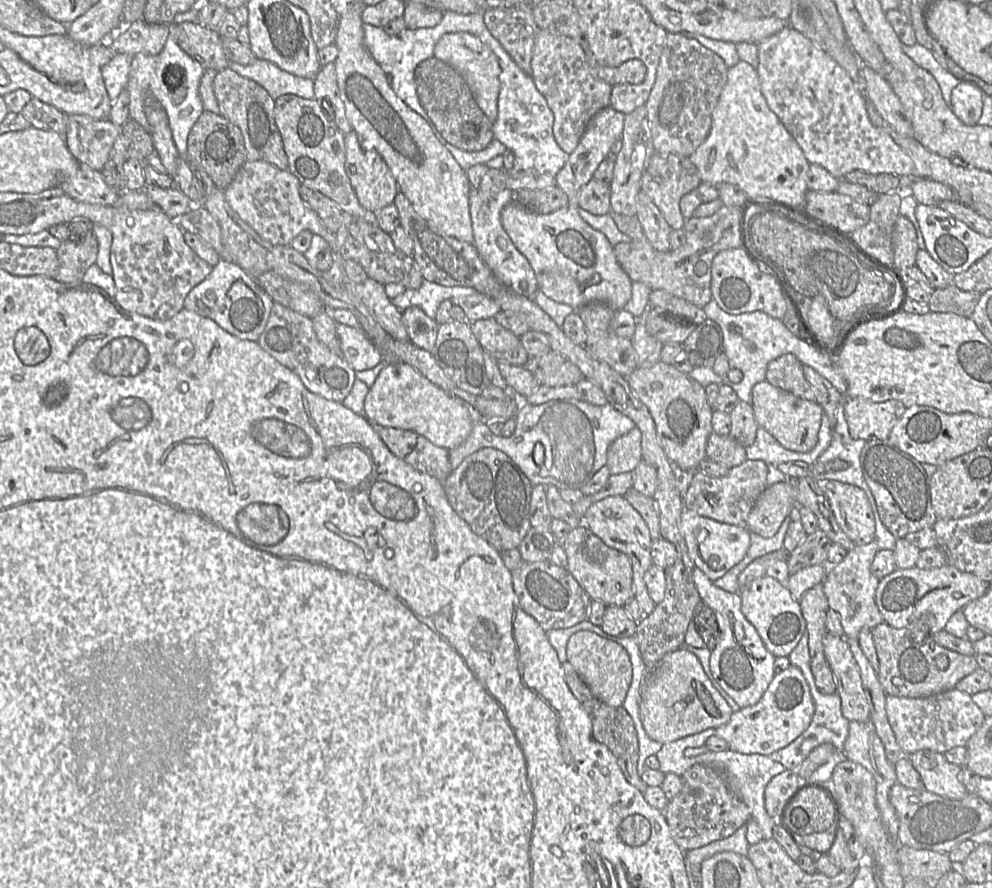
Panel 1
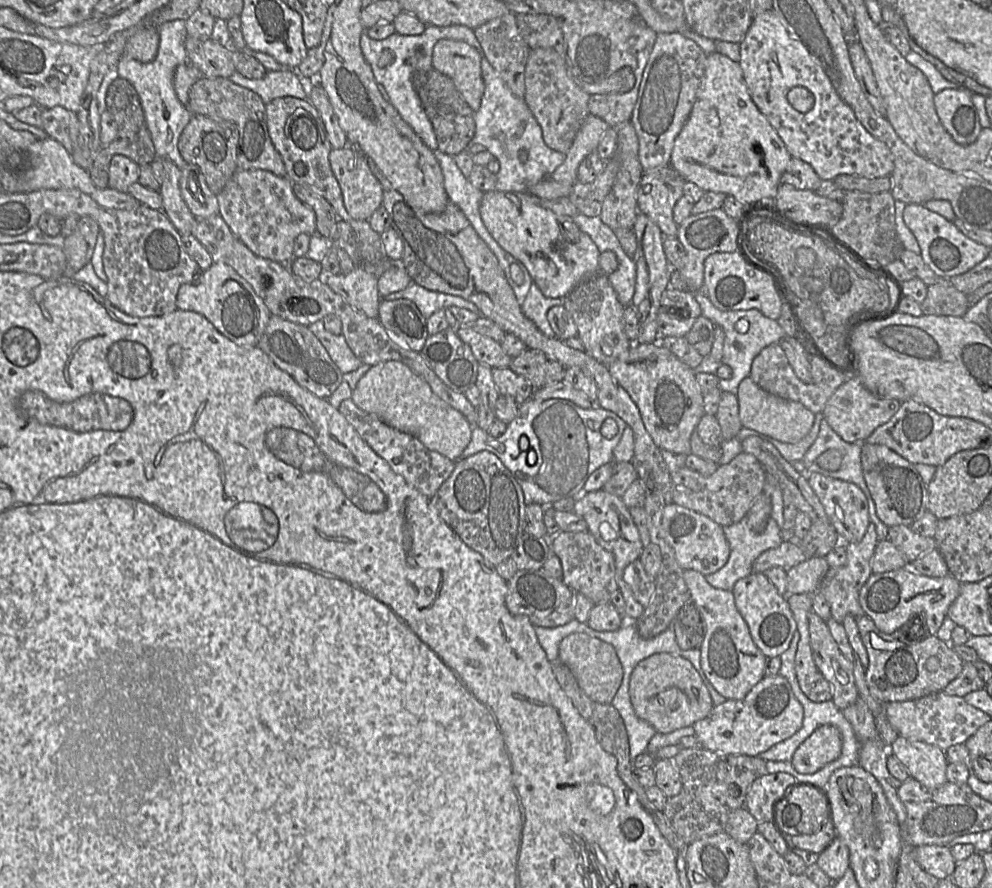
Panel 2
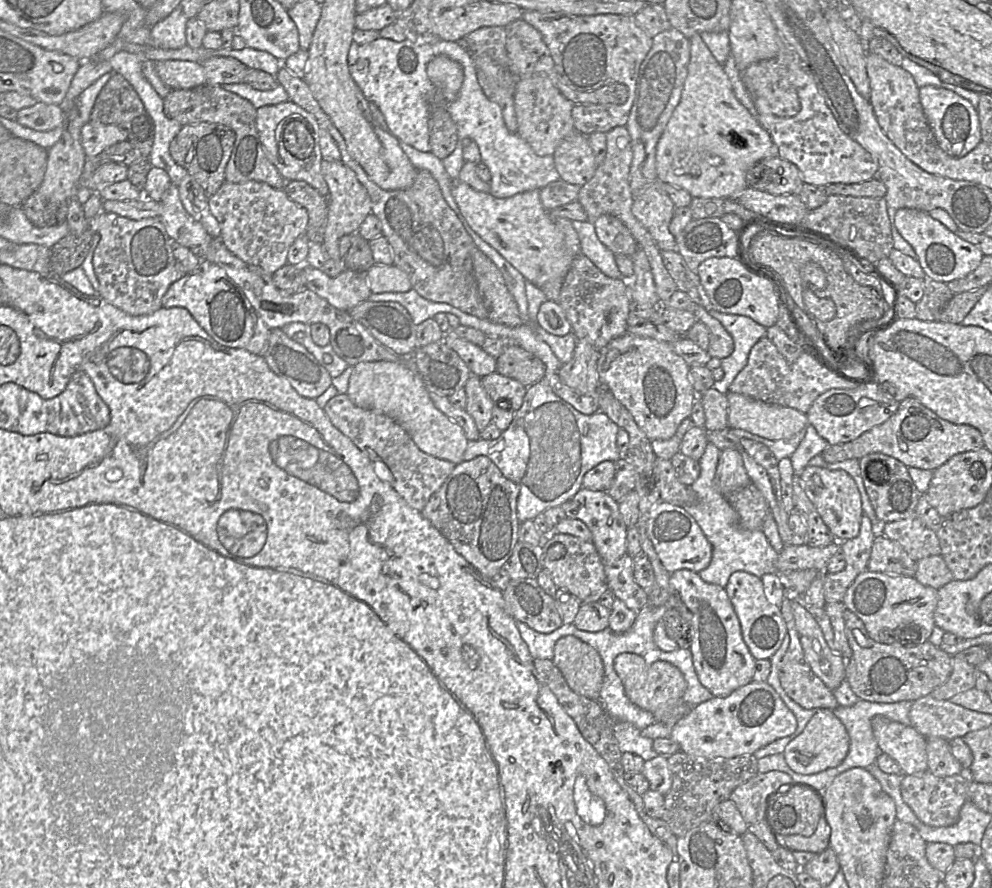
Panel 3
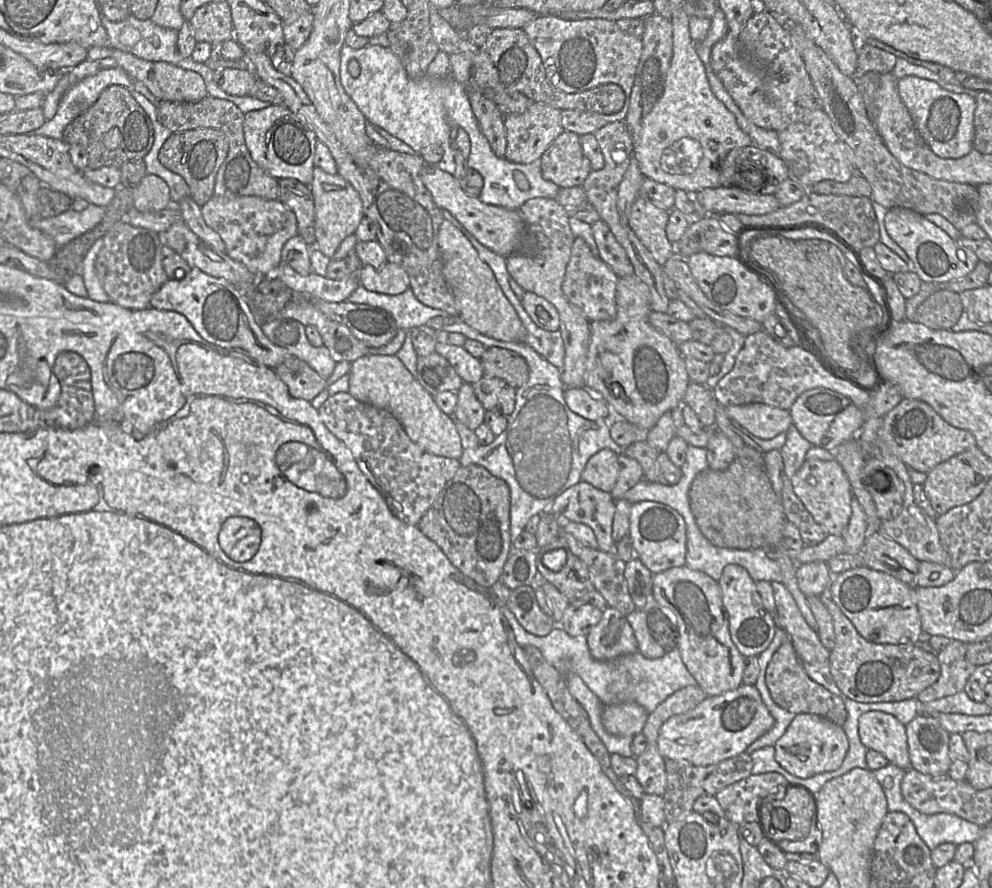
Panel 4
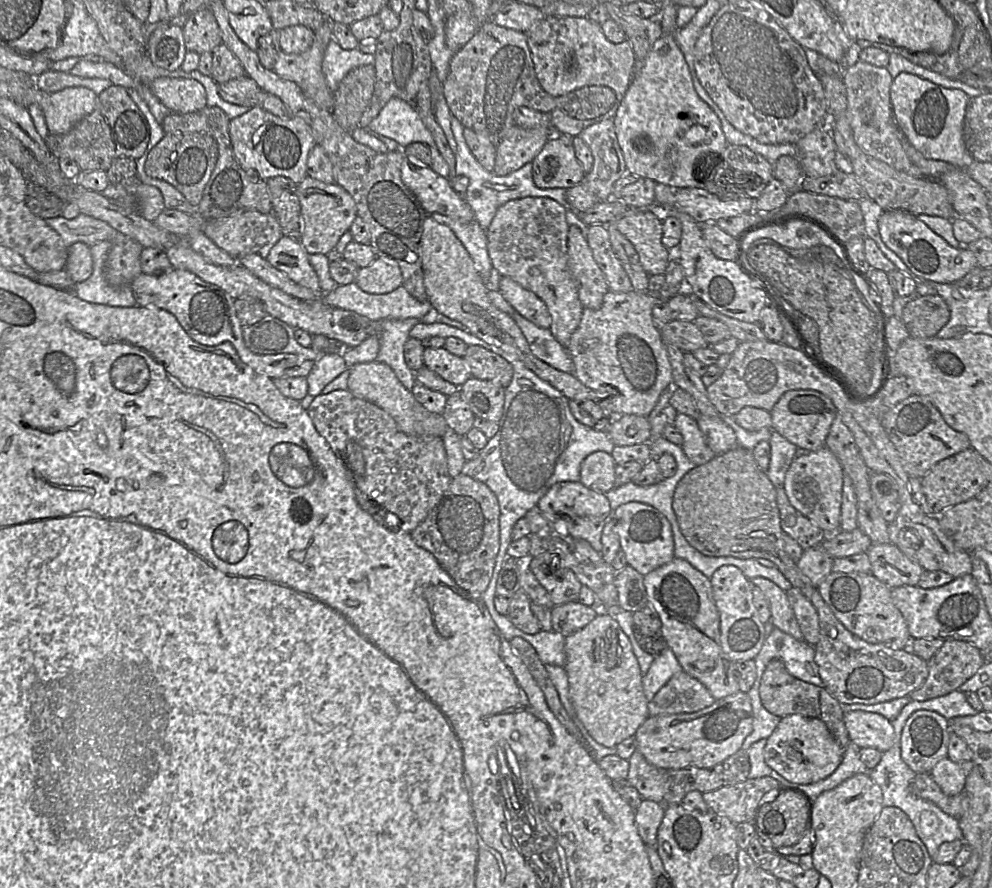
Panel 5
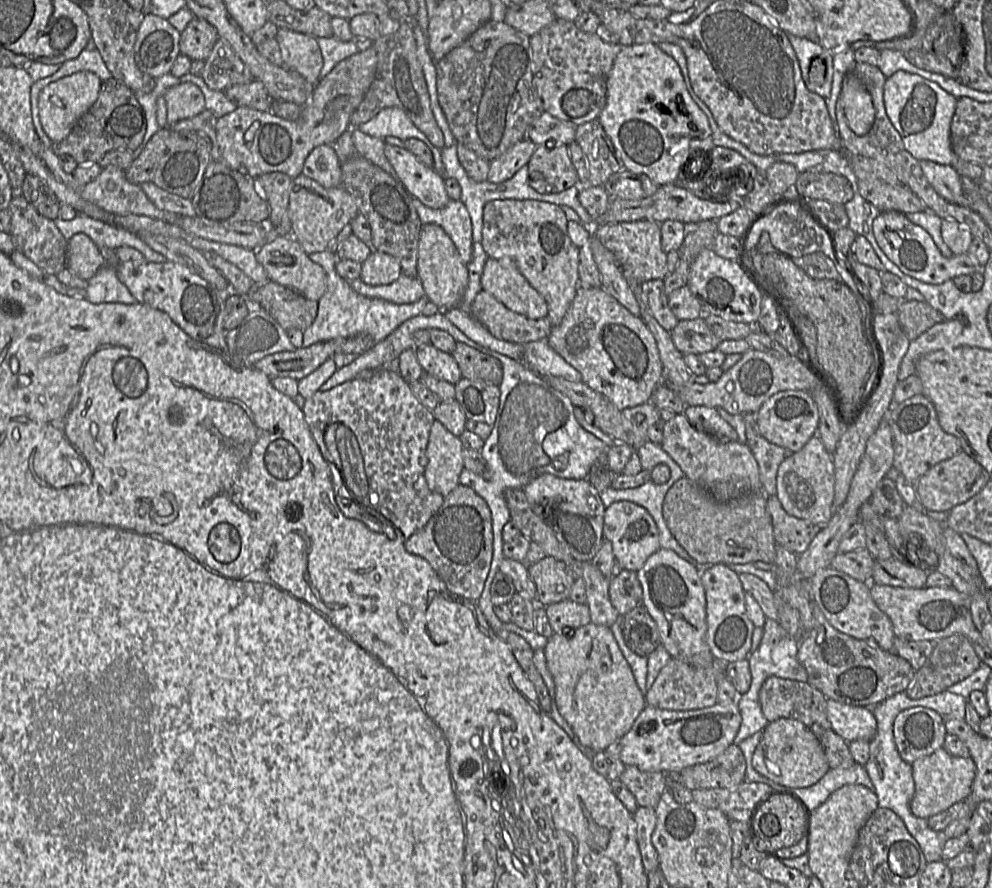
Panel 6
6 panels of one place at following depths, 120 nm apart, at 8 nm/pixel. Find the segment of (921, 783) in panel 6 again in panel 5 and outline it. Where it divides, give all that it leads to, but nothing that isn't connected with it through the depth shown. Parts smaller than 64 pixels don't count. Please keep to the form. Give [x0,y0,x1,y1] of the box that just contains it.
[929,757,971,796]

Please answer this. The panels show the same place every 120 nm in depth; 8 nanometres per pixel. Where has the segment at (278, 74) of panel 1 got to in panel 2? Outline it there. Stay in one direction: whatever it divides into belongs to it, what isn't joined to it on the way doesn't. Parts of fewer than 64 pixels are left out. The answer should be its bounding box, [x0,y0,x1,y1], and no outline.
[229,68,309,104]

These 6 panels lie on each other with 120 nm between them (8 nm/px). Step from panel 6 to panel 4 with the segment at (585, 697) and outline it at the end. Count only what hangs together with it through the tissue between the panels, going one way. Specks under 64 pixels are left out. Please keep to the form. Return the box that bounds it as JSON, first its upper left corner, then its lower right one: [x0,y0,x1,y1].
[586,606,648,736]

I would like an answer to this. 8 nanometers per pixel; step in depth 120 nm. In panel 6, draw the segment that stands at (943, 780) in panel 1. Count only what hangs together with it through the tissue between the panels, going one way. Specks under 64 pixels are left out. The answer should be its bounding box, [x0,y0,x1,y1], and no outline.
[826,699,876,743]

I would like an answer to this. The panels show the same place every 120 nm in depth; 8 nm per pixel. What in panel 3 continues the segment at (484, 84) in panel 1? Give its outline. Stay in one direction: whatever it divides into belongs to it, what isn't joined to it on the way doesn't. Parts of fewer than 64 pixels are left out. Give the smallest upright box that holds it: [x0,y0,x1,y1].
[426,55,464,103]

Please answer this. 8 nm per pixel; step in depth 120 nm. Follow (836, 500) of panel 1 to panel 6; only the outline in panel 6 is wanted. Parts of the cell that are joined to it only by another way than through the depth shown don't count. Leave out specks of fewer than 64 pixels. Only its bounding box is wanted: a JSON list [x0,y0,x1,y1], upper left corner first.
[776,434,835,527]

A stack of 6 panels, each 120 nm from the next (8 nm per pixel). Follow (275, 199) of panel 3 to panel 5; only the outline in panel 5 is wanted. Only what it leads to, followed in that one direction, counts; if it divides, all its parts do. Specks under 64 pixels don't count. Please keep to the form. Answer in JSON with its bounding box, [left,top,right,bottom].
[204,211,283,258]

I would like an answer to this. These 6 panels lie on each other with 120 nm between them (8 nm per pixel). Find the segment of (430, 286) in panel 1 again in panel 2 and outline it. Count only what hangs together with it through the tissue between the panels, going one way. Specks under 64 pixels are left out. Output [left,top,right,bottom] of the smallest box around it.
[383,282,479,319]

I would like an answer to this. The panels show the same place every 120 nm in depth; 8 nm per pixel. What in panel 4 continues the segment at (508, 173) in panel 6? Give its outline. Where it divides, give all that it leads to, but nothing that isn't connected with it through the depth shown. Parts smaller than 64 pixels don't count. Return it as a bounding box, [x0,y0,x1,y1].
[503,101,564,164]

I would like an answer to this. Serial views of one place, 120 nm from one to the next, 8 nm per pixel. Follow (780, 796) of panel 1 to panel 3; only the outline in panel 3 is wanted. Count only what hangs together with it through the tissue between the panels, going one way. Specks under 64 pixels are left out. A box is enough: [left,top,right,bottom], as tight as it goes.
[730,771,793,825]

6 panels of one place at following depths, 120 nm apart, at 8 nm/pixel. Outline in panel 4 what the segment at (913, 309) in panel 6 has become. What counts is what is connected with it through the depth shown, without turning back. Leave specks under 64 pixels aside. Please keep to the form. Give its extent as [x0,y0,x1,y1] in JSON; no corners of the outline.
[916,289,960,330]

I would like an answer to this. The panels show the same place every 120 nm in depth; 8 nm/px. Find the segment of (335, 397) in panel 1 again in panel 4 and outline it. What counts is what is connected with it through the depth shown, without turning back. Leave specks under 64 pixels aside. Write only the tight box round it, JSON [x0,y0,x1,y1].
[274,355,326,401]

